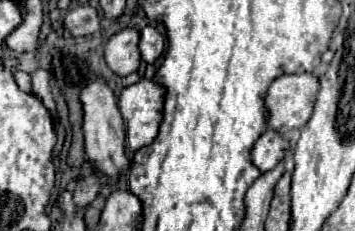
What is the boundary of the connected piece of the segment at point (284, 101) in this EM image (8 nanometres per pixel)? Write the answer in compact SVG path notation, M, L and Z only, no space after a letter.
M315 73L281 75L277 77L265 97L269 109L269 127L281 135L301 129L311 119L315 95L319 91L319 77Z

